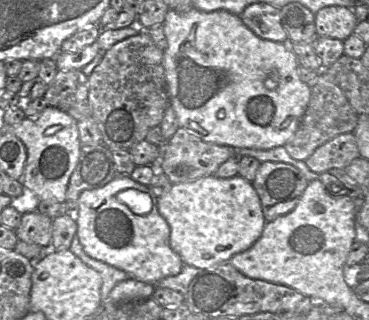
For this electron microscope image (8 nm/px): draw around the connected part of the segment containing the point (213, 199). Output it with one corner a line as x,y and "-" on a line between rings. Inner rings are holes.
210,175
173,184
171,189
157,200
158,211
170,227
171,248
180,256
184,265
200,270
228,262
233,255
249,249
260,238
266,224
261,202
252,182
239,175
231,178

